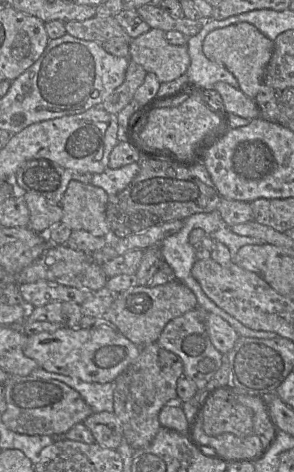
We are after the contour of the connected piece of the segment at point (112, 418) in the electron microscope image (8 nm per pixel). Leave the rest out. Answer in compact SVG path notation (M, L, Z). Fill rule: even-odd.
M114 412L92 413L83 424L103 447L118 449L123 441L122 427Z

